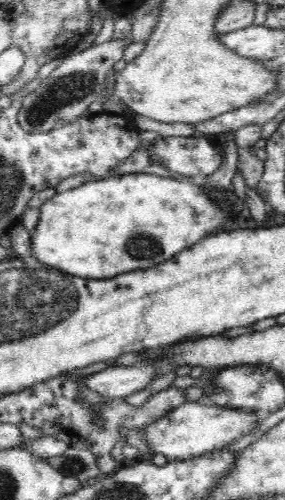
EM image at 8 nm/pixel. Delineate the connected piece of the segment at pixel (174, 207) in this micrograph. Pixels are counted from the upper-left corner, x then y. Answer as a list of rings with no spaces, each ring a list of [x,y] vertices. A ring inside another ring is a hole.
[[[145,172],[107,176],[94,179],[73,189],[57,193],[40,207],[36,232],[31,237],[32,253],[47,266],[82,278],[105,280],[119,273],[137,269],[149,269],[181,251],[189,249],[203,237],[221,232],[221,227],[236,216],[237,210],[221,207],[211,199],[210,189],[199,187],[191,181],[179,181],[173,177],[147,175]]]

